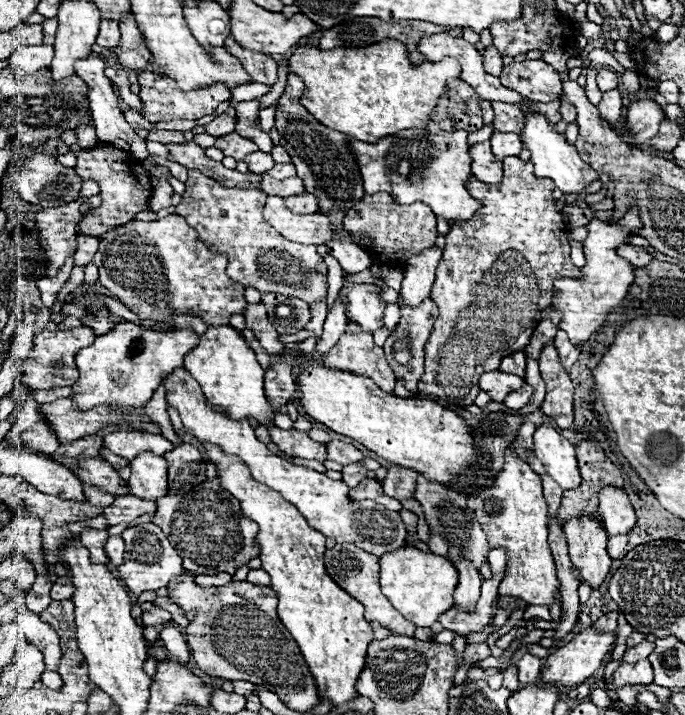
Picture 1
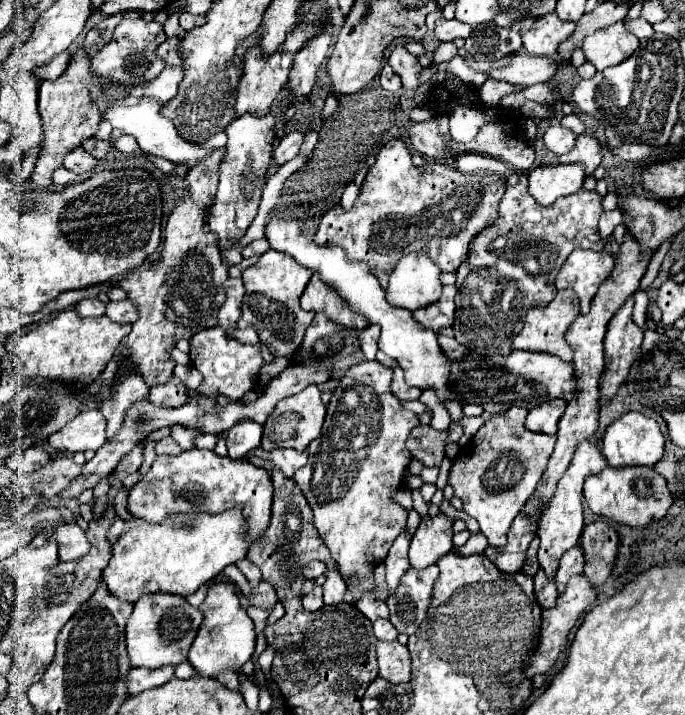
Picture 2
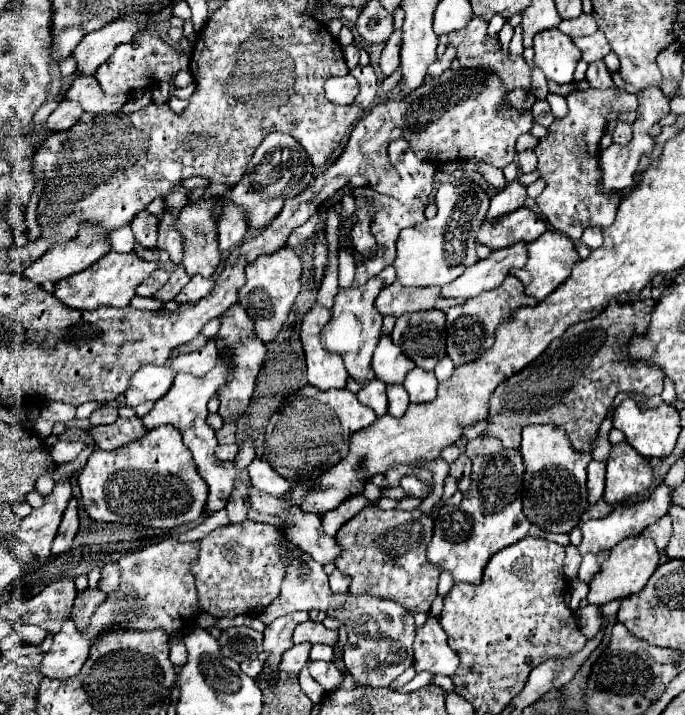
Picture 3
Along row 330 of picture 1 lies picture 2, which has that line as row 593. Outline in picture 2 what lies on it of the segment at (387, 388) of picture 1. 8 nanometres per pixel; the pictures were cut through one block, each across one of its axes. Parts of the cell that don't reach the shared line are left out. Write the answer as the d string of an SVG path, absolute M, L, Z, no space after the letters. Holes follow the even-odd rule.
M364 360L350 370L340 380L340 386L332 394L332 400L328 404L328 412L324 418L324 428L316 440L308 446L308 464L300 468L294 474L294 480L302 488L312 512L314 512L314 526L328 546L332 560L336 562L340 574L344 578L358 576L356 582L352 582L344 594L344 600L348 604L354 604L368 588L374 588L374 568L378 562L386 560L388 550L392 542L404 532L408 510L392 502L392 494L402 488L404 482L404 470L412 460L412 454L404 446L408 434L412 428L416 428L418 416L414 412L408 412L400 406L400 400L392 396L390 390L392 384L392 368L380 364L378 360Z

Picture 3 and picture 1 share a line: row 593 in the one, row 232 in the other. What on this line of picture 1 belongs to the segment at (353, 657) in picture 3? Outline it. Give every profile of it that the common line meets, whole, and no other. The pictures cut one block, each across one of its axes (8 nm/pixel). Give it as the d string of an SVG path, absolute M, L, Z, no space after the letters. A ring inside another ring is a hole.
M268 196L264 206L264 218L288 240L300 244L326 244L332 240L332 226L328 216L316 214L294 214L286 208L284 198Z

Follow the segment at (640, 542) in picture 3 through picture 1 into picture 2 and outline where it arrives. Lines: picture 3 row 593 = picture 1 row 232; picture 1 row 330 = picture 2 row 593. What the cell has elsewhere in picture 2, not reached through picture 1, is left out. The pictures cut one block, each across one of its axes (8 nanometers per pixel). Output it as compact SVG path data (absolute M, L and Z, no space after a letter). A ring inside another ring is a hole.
M580 574L580 576L572 576L570 582L568 582L568 588L566 588L566 592L564 592L564 596L558 598L556 606L550 608L550 610L544 610L544 612L542 612L540 640L538 640L538 646L536 646L534 654L530 656L530 664L528 664L528 668L524 668L526 678L532 678L534 674L544 674L544 672L548 672L548 670L556 664L558 656L562 654L562 650L564 650L566 644L568 644L568 634L570 634L570 630L572 630L574 624L578 622L580 614L582 614L594 600L596 600L596 590L594 590L592 584L584 578L584 574Z

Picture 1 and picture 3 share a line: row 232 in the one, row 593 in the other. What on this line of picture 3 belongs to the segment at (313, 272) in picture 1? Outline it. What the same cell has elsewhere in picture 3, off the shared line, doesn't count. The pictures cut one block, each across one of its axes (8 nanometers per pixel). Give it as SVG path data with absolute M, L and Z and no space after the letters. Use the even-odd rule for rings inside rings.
M250 520L216 528L206 538L202 538L198 562L192 564L202 610L216 618L262 614L266 606L278 596L280 584L286 576L286 562L282 560L286 544L288 540L280 528Z

